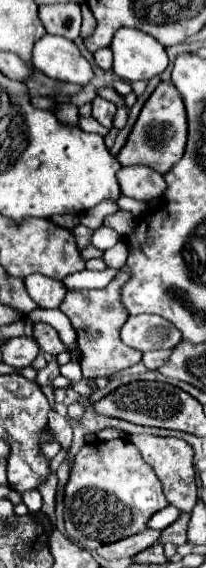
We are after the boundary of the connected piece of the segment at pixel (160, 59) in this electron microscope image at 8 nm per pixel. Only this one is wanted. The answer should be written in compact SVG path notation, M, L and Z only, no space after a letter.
M119 29L111 43L113 71L125 81L149 81L169 65L165 47L139 29Z

